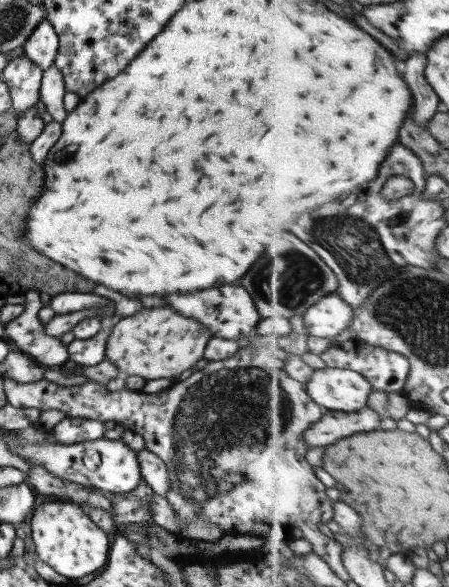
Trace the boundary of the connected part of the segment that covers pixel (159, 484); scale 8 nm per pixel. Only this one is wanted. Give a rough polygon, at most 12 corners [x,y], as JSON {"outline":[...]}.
{"outline":[[136,451],[141,479],[164,497],[171,484],[165,463]]}

